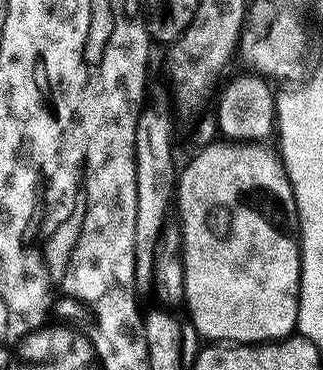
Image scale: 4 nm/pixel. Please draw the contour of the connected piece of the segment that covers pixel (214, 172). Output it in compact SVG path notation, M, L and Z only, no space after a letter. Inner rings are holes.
M211 143L178 173L178 223L183 230L184 294L190 324L212 343L255 345L279 341L296 328L300 302L300 243L295 236L296 200L284 162L268 147Z

